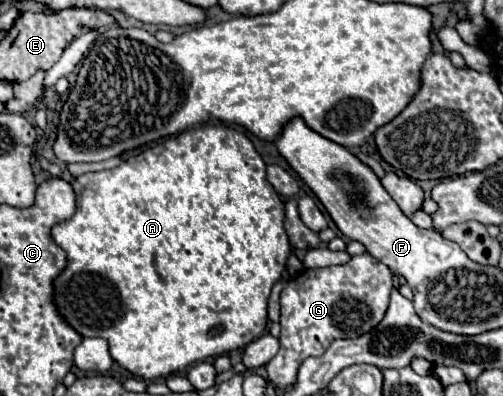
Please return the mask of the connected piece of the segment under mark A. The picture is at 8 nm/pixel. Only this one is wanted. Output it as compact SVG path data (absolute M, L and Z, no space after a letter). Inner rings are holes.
M219 123L219 125L199 125L199 127L191 127L175 137L167 137L163 141L157 141L157 143L151 143L147 145L139 155L133 155L129 157L125 163L121 163L119 167L115 169L105 169L105 171L97 171L97 173L85 173L81 177L77 177L77 183L79 183L79 195L77 195L77 213L67 219L67 221L61 221L57 225L53 225L51 229L51 237L53 241L63 247L63 251L67 253L67 267L53 279L53 303L59 311L59 315L81 335L81 337L103 337L107 343L109 343L109 353L111 357L127 371L131 371L135 377L139 379L159 379L159 377L169 377L173 373L181 373L185 371L187 367L191 367L193 363L199 363L199 361L205 361L207 357L215 357L215 355L223 355L227 351L233 351L233 349L241 349L245 345L249 345L253 339L257 339L265 327L267 327L267 299L269 299L269 293L271 293L271 287L283 277L283 271L285 271L285 263L287 263L287 257L289 257L289 241L287 241L287 233L283 229L283 219L285 219L285 205L283 201L279 199L279 195L275 193L275 189L271 187L271 183L267 181L265 177L265 163L263 159L259 157L259 153L255 151L253 143L243 135L243 133L237 133L233 129L229 129L227 125Z

